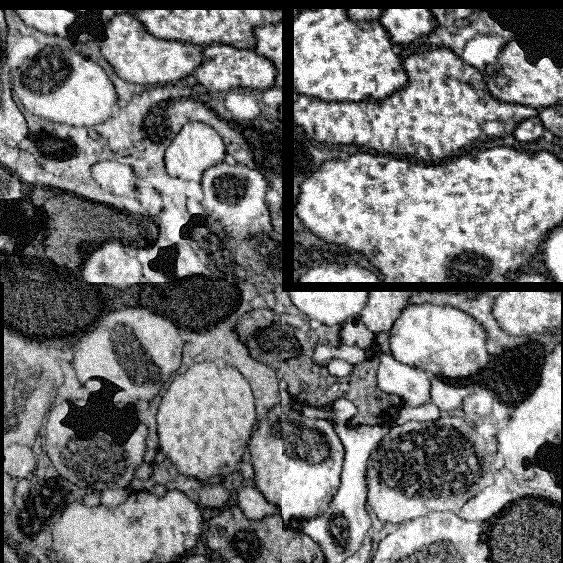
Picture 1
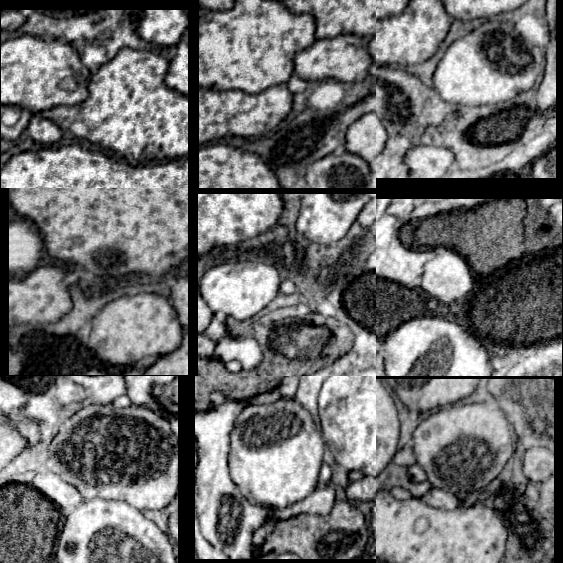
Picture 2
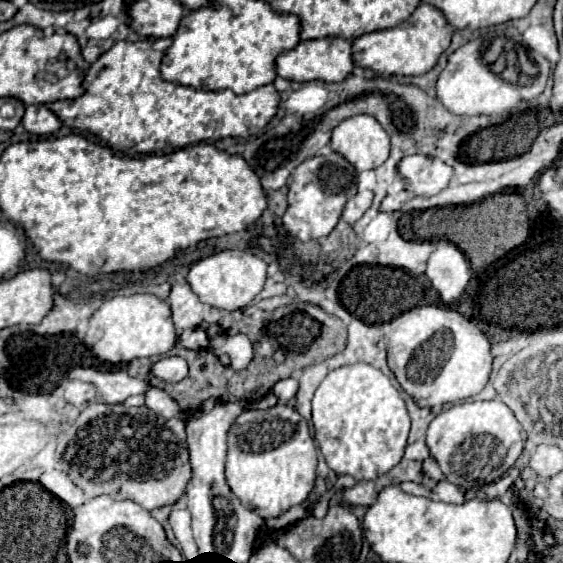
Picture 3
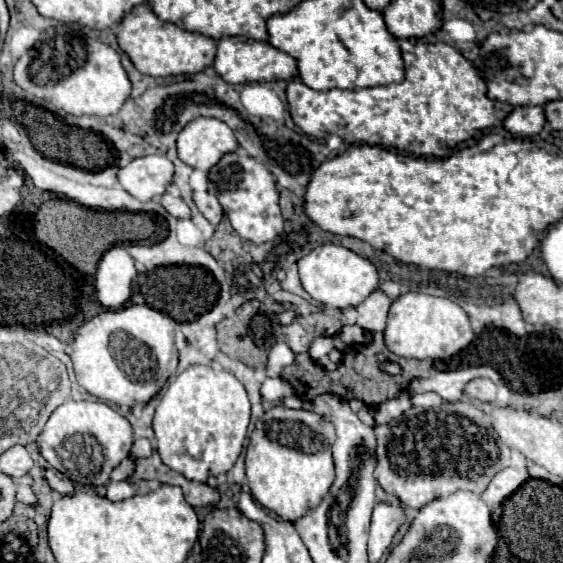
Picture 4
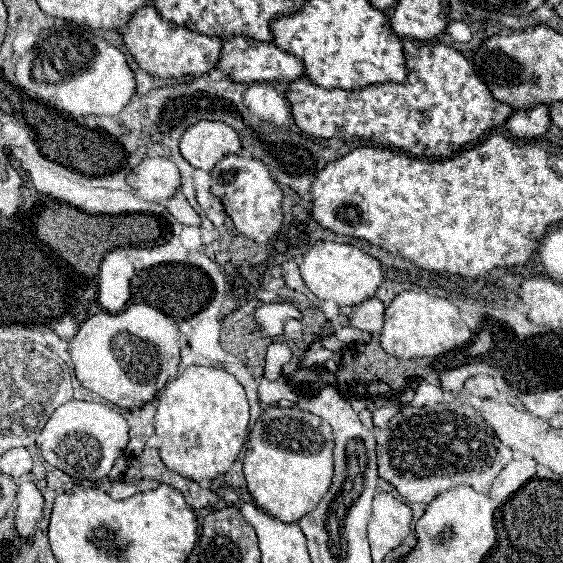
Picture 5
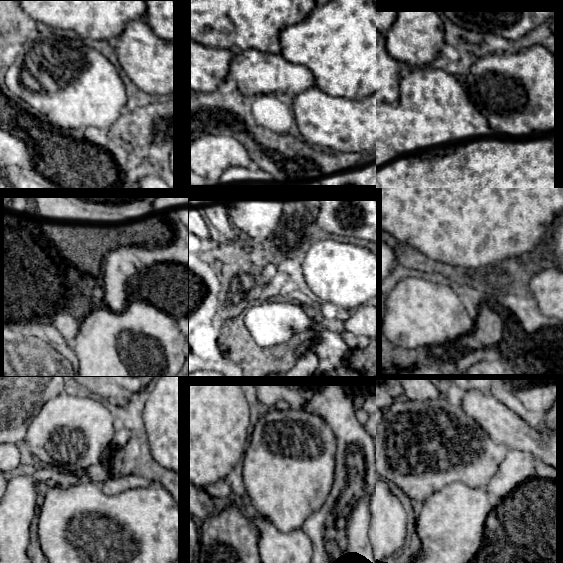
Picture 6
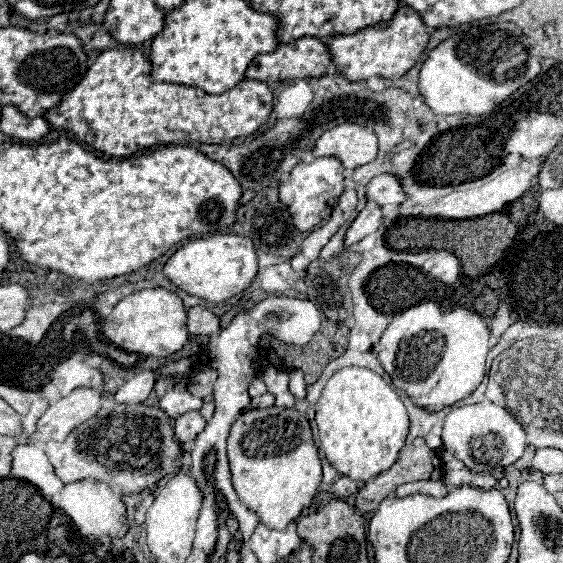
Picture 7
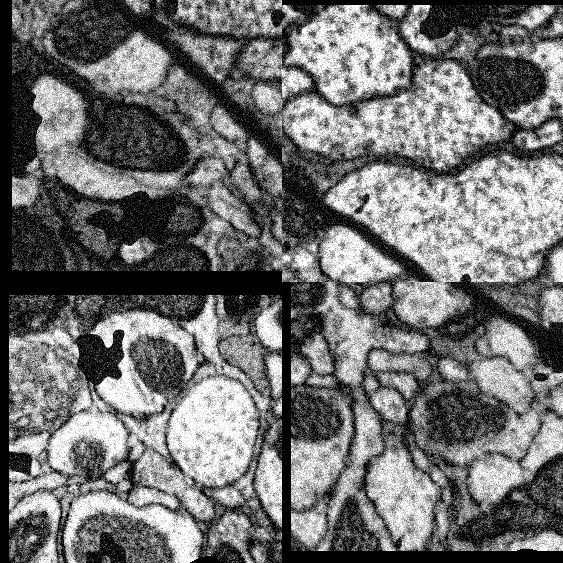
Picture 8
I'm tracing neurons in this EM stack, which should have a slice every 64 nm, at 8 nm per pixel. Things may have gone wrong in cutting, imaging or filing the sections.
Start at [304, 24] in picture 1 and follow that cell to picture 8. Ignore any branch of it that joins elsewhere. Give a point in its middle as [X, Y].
[358, 55]

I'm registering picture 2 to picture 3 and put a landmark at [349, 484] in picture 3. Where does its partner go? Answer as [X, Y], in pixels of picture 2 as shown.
[356, 480]

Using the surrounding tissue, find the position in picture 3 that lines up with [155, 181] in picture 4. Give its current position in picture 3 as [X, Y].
[407, 181]

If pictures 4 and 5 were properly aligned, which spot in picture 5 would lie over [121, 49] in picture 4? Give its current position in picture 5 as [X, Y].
[121, 49]

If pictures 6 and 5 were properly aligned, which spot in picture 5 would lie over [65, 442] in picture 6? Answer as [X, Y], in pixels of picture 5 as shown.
[76, 447]

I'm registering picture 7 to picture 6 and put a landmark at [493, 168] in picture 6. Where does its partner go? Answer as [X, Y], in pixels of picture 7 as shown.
[57, 171]

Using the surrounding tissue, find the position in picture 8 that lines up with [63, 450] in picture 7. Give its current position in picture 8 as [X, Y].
[517, 427]

